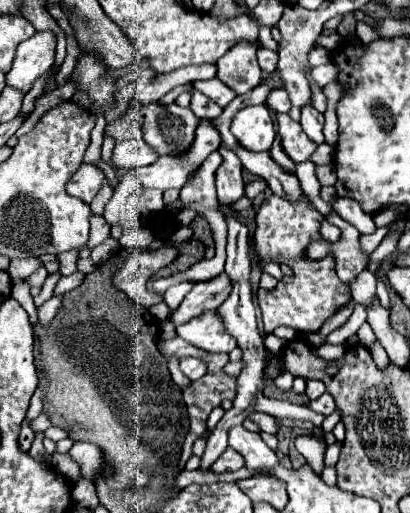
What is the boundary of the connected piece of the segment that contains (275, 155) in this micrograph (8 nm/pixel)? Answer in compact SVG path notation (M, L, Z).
M277 134L277 138L275 138L275 142L273 142L273 148L269 150L269 156L271 156L273 162L281 164L281 168L287 168L287 172L295 172L293 160L289 160L289 156L285 156L285 152L283 152L283 148L281 148L281 138L279 138L279 134Z

